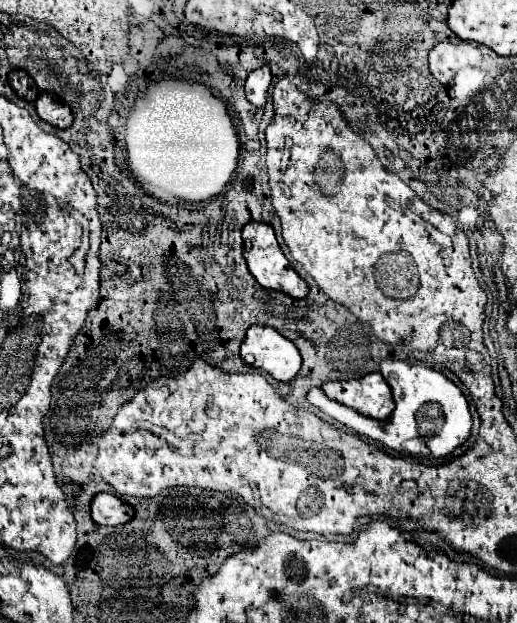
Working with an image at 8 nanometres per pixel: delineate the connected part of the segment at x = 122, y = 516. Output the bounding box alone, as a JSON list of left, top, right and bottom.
[90,493,134,527]

